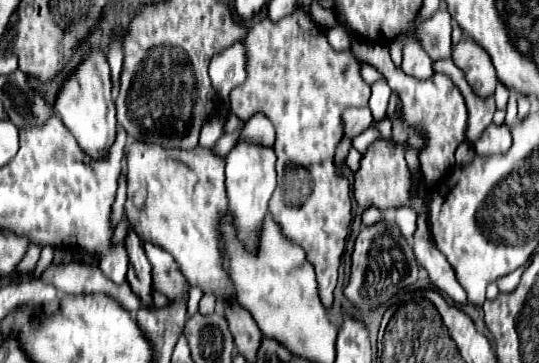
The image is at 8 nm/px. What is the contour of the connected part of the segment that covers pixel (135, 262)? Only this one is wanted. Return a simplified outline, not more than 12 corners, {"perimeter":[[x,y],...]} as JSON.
{"perimeter":[[134,231],[126,237],[128,283],[152,307],[152,267]]}

